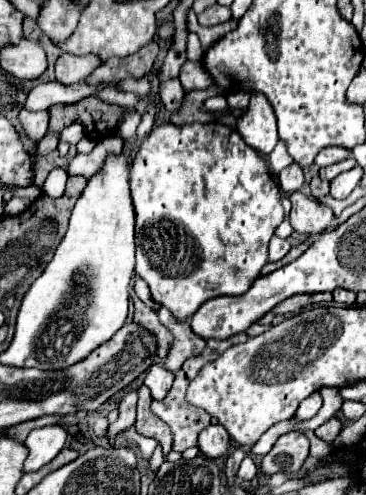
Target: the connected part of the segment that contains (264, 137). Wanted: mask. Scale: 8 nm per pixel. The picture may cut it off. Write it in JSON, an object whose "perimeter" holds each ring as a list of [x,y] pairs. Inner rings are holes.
{"perimeter":[[[262,93],[250,95],[250,105],[246,115],[236,119],[236,131],[242,139],[254,147],[258,153],[268,155],[278,143],[278,129],[276,129],[276,115],[270,107],[268,99]]]}

